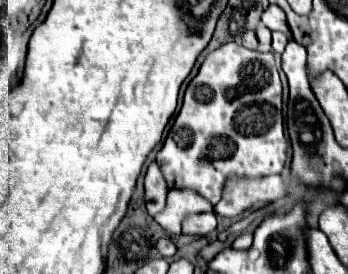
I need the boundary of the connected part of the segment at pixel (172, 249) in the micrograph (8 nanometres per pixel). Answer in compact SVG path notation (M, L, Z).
M160 238L158 244L156 244L158 252L164 256L164 258L172 258L176 254L176 244L170 240L170 238Z

